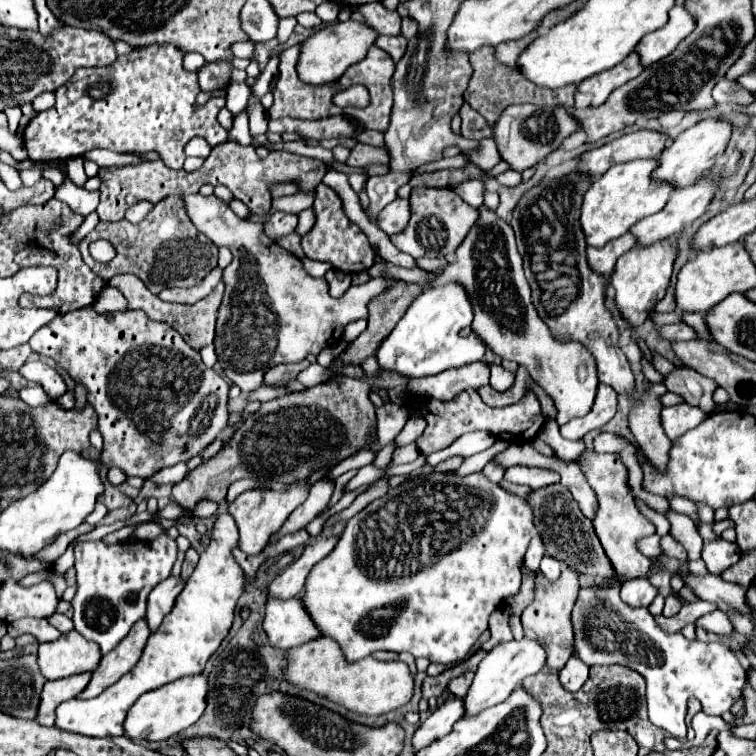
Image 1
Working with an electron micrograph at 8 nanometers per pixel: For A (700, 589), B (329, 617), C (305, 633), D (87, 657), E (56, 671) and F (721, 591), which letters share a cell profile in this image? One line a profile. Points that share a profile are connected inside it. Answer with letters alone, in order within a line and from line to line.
A F
B
C
D E

